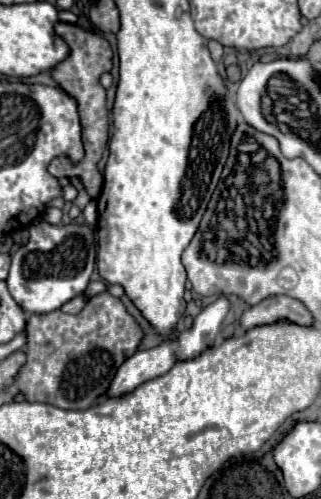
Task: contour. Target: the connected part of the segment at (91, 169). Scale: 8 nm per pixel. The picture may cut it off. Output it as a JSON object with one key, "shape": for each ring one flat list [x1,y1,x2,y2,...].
{"shape":[[59,22,55,26,55,32,67,40,67,44,71,46,71,54,67,60,63,60,55,70,53,70,53,78,55,82,77,100,77,110,79,110,79,120,81,120,81,136,83,136,83,146,85,146,85,156,81,162,71,164,71,160,67,156,57,156,51,164,49,164,49,172,57,178,73,178,79,176,89,192,91,198,97,198,103,186,103,176,97,172,97,162,103,156,103,150,107,146,107,138,109,138,109,116,107,116,107,104,105,104,105,88,101,86,99,78,103,72,109,72,113,62,113,52,109,42,93,32,87,32,75,24,65,24]]}

